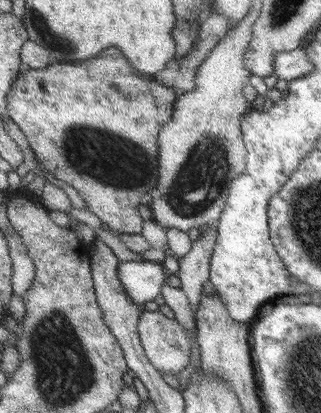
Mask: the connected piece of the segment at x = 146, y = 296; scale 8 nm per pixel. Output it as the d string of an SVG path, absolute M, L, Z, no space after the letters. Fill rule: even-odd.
M124 261L120 265L120 278L134 298L136 306L144 311L146 302L154 301L158 294L162 294L162 287L166 283L163 264L152 261Z

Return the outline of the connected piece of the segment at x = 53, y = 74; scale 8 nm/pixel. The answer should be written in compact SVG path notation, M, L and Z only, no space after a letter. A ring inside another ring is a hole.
M110 48L104 50L100 58L94 60L86 60L84 64L54 64L48 66L44 70L31 69L25 73L21 73L20 78L14 86L10 95L8 95L8 104L10 104L10 116L20 126L21 130L26 134L30 145L36 152L42 165L55 176L55 178L65 181L66 183L77 189L81 196L86 200L88 209L95 213L103 222L109 225L113 230L120 233L141 234L142 218L138 214L138 206L140 206L140 194L148 193L150 188L155 189L159 183L159 140L160 128L171 119L172 106L176 103L176 92L170 90L170 87L164 88L154 80L144 80L140 78L140 74L136 74L136 68L128 62L128 58L124 56L124 52L120 48Z

